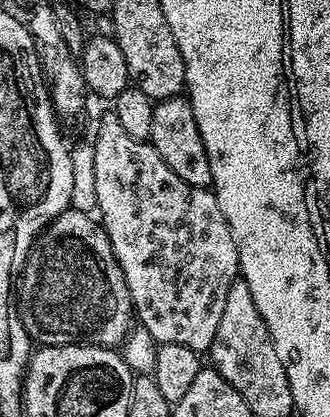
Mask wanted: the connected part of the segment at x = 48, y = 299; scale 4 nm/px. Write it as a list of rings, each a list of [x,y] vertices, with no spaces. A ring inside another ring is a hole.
[[[71,207],[64,210],[63,213],[57,215],[48,227],[41,231],[36,242],[32,244],[32,249],[28,253],[28,258],[24,264],[24,271],[18,278],[18,308],[20,310],[20,318],[26,327],[28,336],[32,338],[37,346],[46,345],[103,345],[105,347],[123,346],[125,337],[128,336],[128,330],[133,328],[134,314],[132,312],[132,300],[130,299],[130,291],[128,284],[124,282],[122,271],[116,262],[114,251],[110,247],[110,239],[106,235],[104,226],[100,224],[95,216],[83,213]]]

